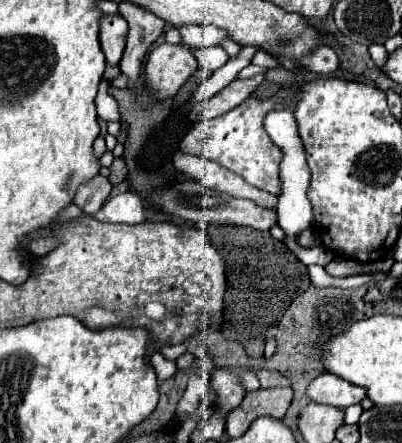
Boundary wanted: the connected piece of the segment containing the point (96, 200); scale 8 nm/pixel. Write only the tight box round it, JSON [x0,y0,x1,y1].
[75,175,111,215]

